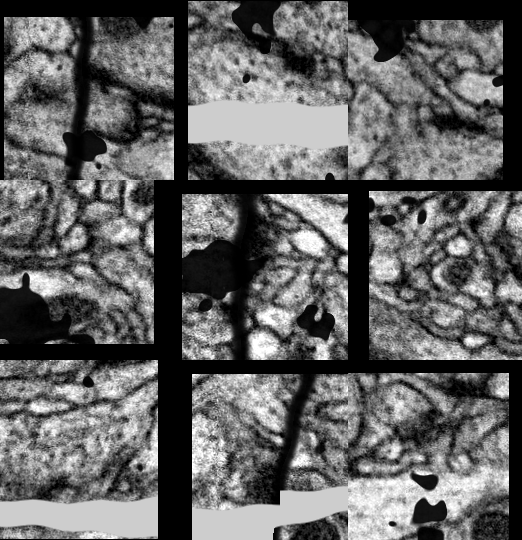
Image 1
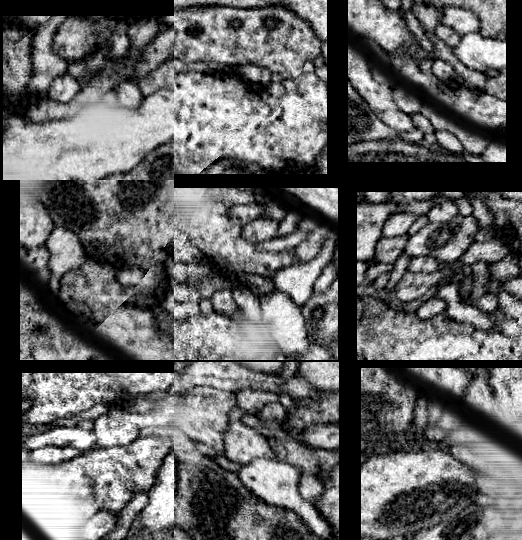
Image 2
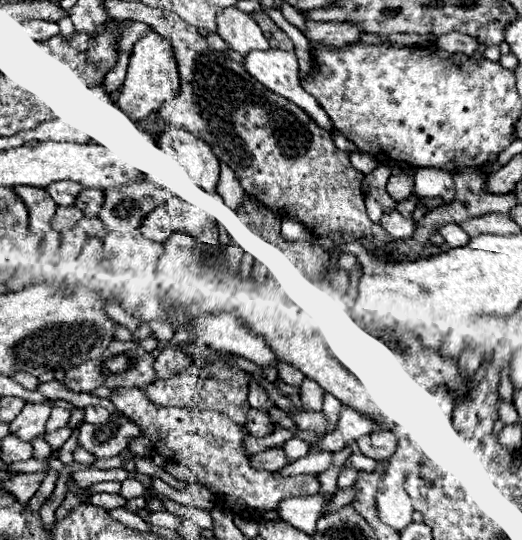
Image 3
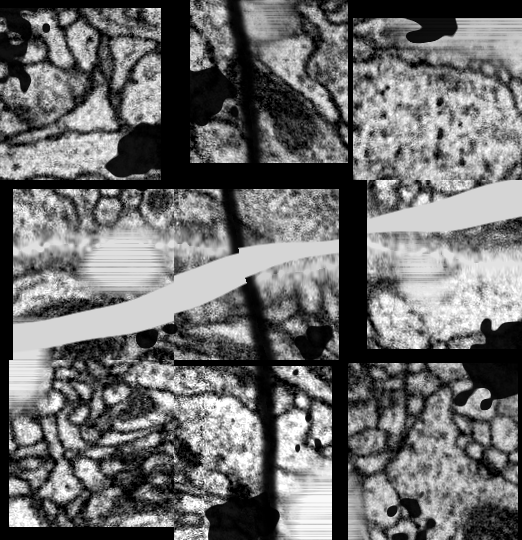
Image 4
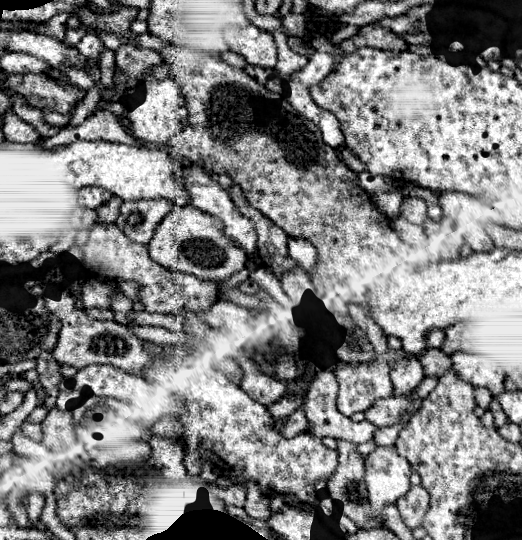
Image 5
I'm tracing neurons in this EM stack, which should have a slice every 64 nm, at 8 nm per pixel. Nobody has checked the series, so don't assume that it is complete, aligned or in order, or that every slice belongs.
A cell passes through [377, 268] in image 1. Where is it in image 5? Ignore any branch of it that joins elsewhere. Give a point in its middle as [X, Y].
[12, 401]

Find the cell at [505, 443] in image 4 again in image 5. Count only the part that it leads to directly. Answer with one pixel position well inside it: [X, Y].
[516, 406]

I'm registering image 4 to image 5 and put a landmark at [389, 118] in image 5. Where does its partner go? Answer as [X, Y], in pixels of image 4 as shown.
[371, 126]

